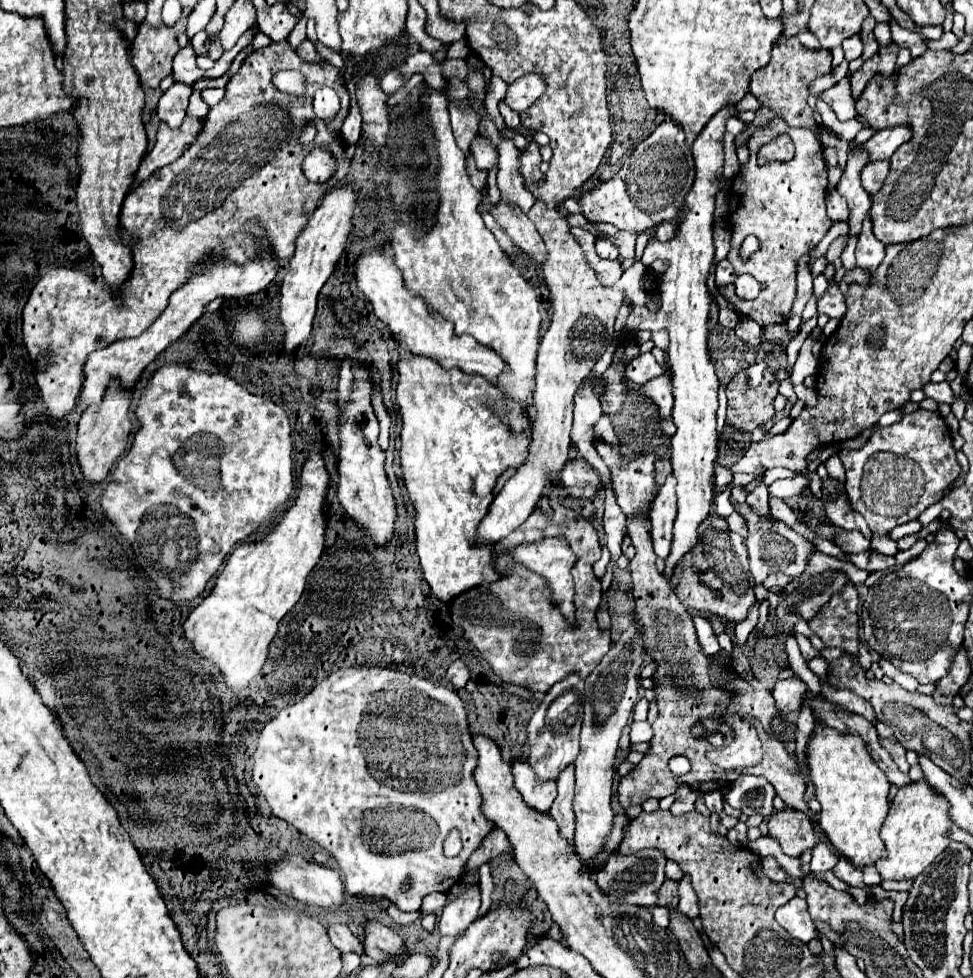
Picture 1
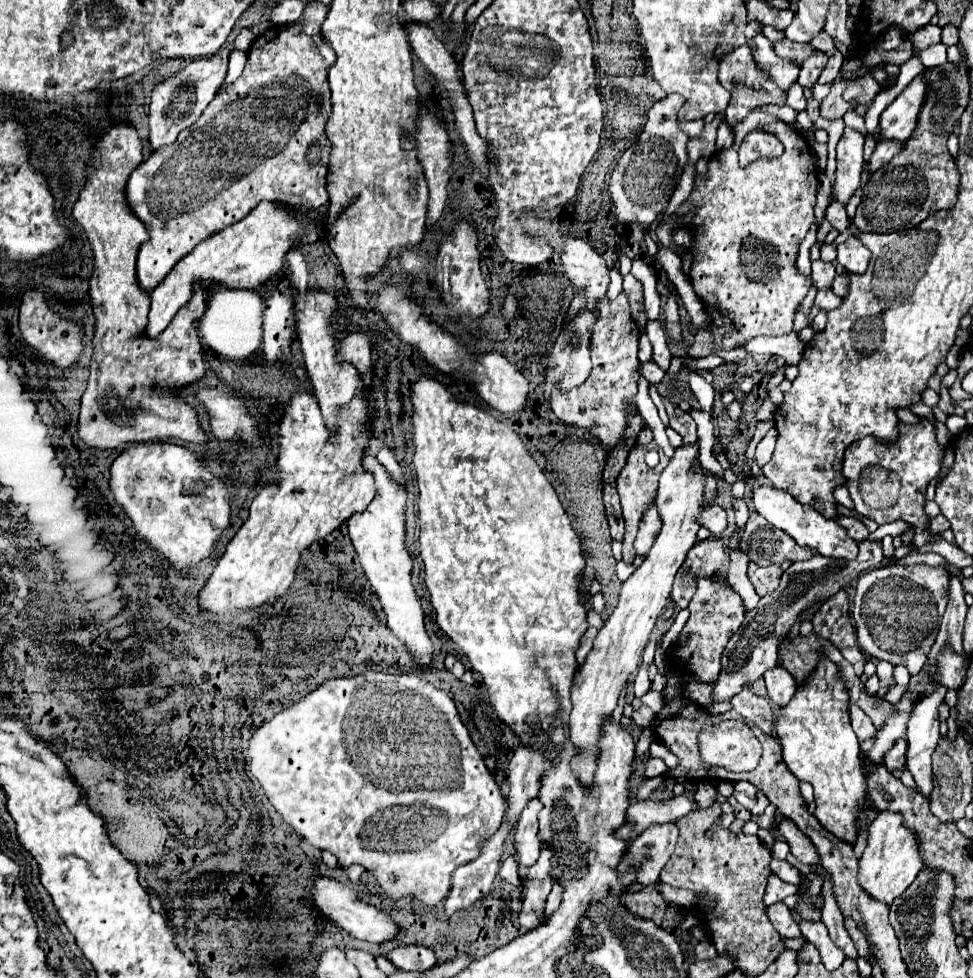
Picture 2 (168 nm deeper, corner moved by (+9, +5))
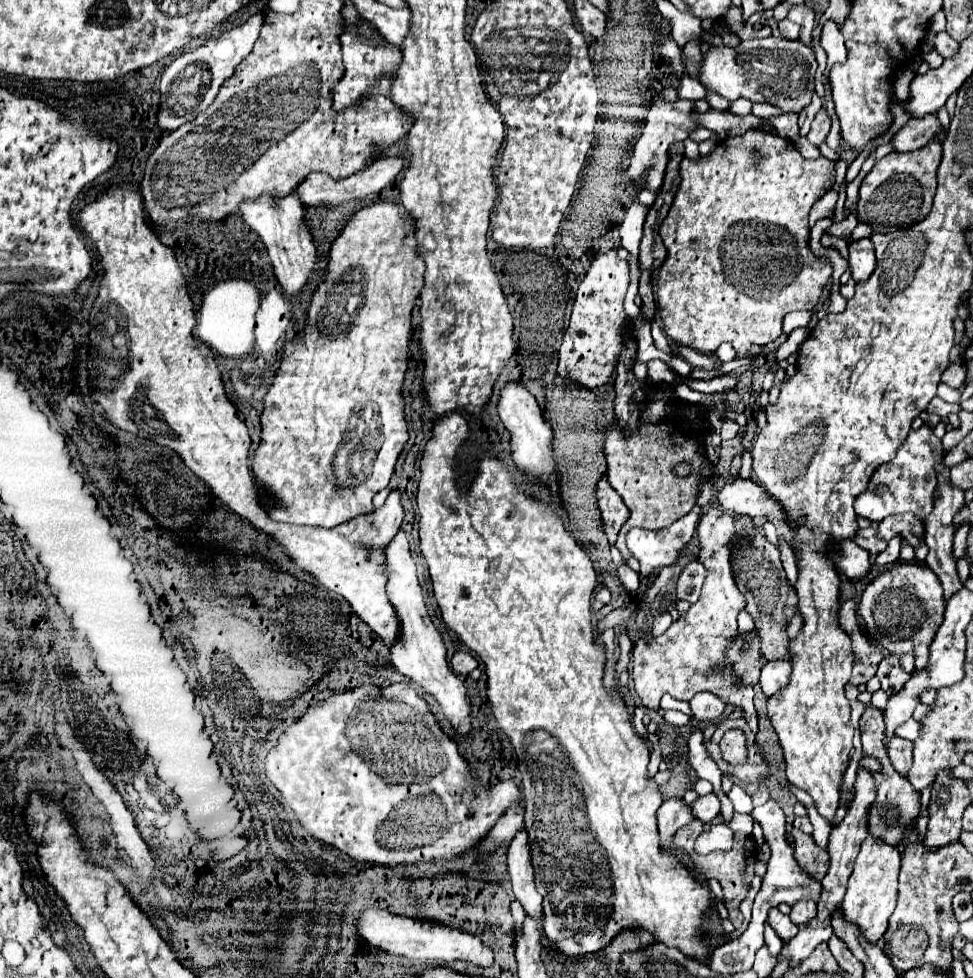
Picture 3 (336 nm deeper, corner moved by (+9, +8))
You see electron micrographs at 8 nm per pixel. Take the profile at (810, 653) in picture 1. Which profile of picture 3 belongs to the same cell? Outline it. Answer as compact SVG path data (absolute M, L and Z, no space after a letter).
M770 661L770 663L766 663L760 671L762 691L770 697L778 689L786 687L786 681L790 679L790 671L792 671L792 665L788 661Z

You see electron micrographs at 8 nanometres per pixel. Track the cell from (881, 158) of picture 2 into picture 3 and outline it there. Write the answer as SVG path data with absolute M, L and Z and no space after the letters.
M934 113L920 117L920 119L910 119L892 139L892 147L896 151L916 151L928 145L930 141L938 139L940 143L946 137L946 129L940 125L938 117Z

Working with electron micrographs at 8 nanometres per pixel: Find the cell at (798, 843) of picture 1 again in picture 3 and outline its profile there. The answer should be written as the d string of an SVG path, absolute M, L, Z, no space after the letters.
M800 829L792 831L796 847L794 847L794 857L800 865L800 869L804 873L808 873L808 877L812 877L814 881L822 881L822 877L828 873L828 865L830 865L830 855L820 849L814 839L806 833L802 833Z

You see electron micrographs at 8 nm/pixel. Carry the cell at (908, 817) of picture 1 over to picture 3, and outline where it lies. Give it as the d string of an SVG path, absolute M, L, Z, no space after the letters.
M866 837L856 857L854 871L848 879L848 891L842 901L842 915L848 923L856 925L868 943L878 943L886 933L886 921L894 913L894 901L898 899L898 869L900 853L898 847L886 845L874 837Z

